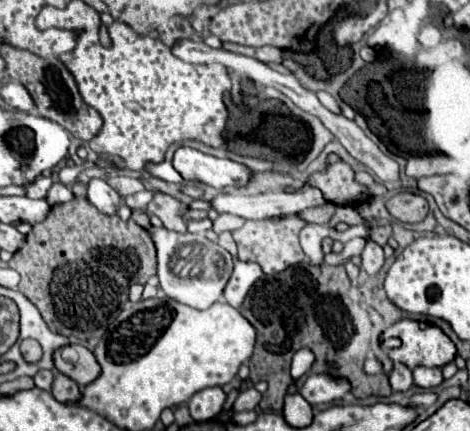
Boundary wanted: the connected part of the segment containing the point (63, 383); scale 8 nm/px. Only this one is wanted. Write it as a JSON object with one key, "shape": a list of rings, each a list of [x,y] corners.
{"shape":[[[59,372],[55,374],[51,394],[53,394],[55,400],[59,400],[59,402],[77,402],[77,400],[81,398],[79,386],[77,386],[71,378],[67,378],[67,376],[59,374]]]}

